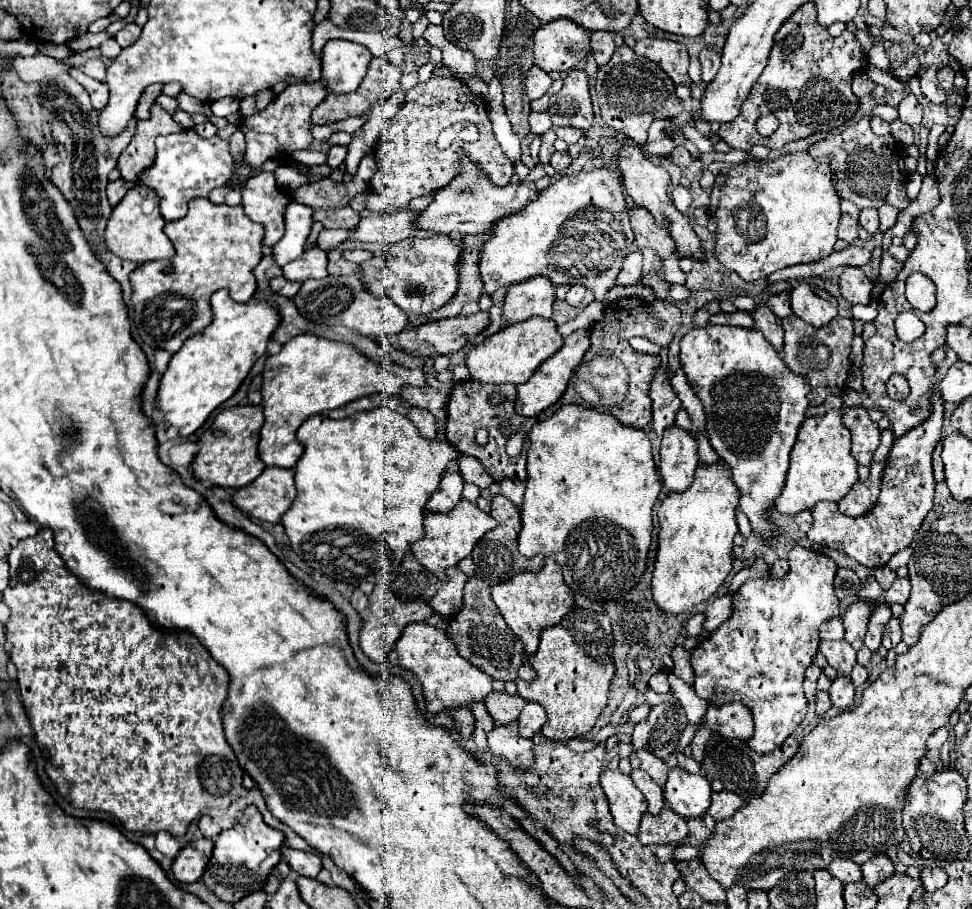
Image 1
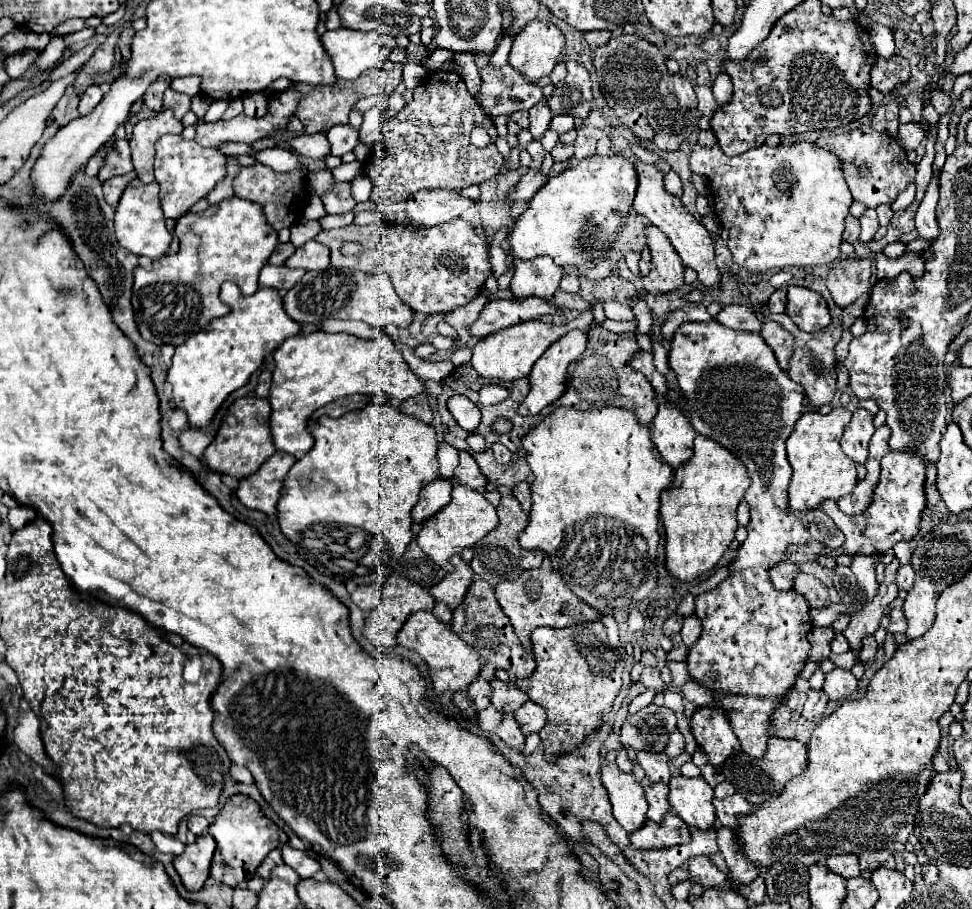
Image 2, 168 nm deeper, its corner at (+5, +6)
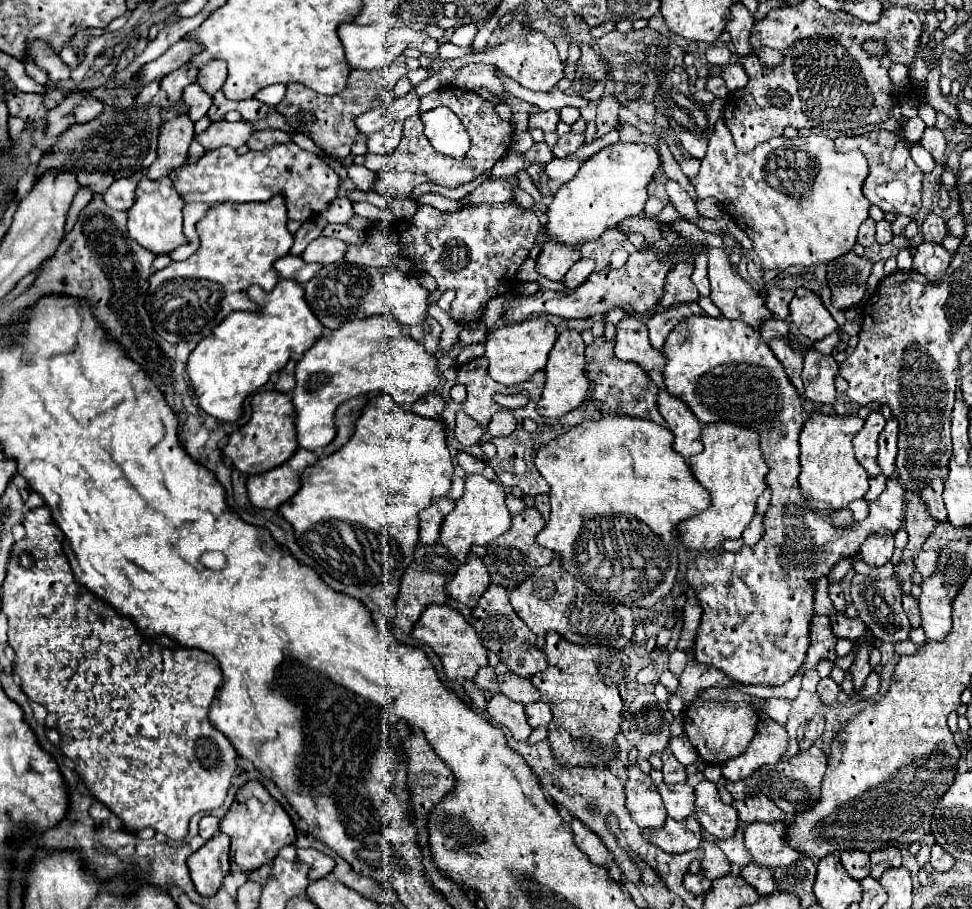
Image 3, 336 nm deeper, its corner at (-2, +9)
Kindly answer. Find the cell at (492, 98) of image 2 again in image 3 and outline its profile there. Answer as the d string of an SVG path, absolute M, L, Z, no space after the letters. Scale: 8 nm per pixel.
M467 64L465 68L455 72L453 84L457 88L469 88L471 92L485 88L491 94L495 94L497 98L505 98L507 90L505 90L503 80L497 72L499 70L493 64Z

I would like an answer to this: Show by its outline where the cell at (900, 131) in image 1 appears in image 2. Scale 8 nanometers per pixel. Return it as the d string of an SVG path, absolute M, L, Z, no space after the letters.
M906 123L906 125L900 125L898 129L898 143L910 151L910 149L918 149L920 141L924 139L924 129L918 125L918 123Z

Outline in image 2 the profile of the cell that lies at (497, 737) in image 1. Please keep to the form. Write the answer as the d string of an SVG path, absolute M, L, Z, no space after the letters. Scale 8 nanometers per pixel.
M486 707L484 711L478 711L478 725L488 735L498 735L508 747L522 751L524 749L524 735L514 719L512 713L498 711L496 707Z

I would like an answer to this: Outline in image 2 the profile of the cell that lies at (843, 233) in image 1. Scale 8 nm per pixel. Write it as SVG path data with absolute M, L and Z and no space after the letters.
M852 215L846 217L846 231L844 231L844 241L848 243L856 243L858 241L858 235L860 235L860 221Z

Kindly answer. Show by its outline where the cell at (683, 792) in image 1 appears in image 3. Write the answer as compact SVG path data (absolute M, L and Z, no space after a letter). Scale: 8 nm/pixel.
M709 780L695 786L695 816L699 824L717 840L729 838L739 824L735 808L721 802L717 786Z

